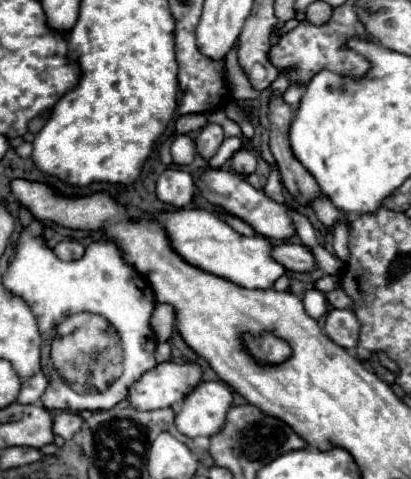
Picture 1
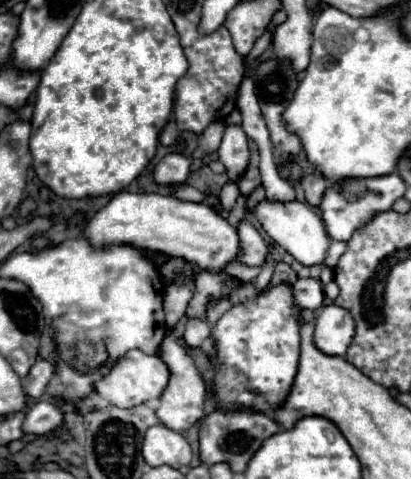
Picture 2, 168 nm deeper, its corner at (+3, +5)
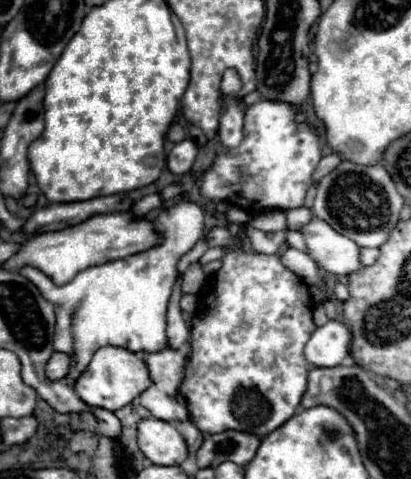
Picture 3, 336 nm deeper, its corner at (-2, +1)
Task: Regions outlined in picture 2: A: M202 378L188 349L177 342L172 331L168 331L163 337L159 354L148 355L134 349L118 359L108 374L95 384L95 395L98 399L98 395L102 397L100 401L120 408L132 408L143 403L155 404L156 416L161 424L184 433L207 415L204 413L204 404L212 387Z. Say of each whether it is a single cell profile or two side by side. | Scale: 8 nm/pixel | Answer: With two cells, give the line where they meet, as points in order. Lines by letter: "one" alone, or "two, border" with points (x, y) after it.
A: two, border (159, 354), (169, 370), (169, 379), (155, 404)

